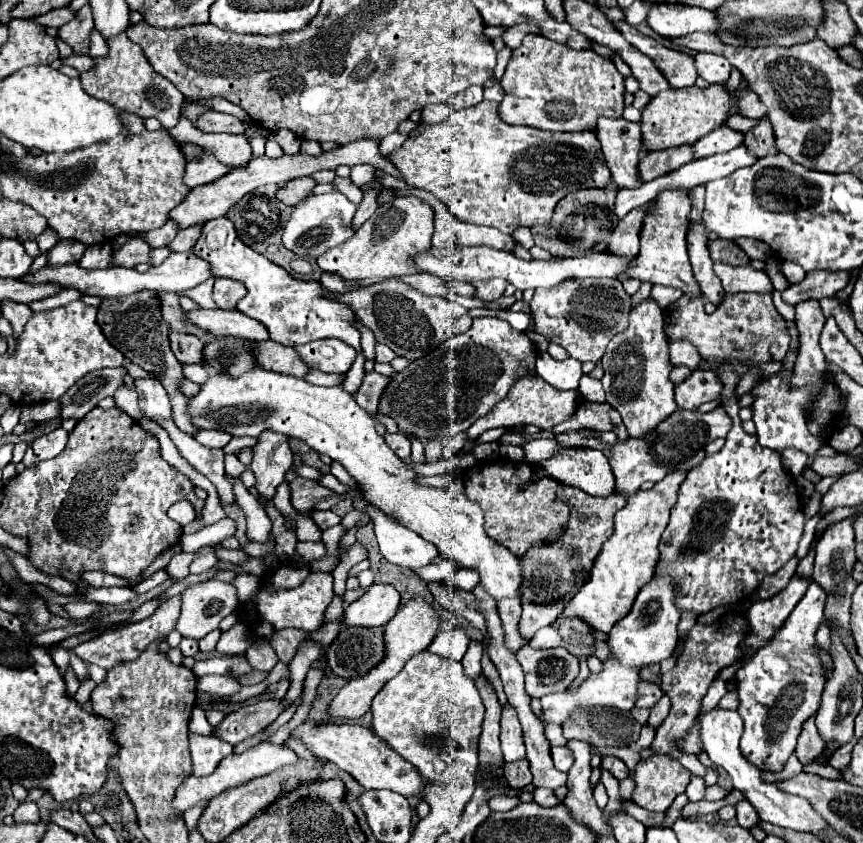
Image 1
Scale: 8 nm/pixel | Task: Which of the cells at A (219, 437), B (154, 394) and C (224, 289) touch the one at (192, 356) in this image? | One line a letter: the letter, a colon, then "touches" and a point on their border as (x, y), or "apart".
A: apart
B: apart
C: apart

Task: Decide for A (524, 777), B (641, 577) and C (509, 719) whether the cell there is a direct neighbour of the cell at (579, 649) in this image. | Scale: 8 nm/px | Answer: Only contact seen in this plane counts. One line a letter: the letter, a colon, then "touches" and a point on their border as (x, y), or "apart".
A: apart
B: touches (580, 619)
C: apart

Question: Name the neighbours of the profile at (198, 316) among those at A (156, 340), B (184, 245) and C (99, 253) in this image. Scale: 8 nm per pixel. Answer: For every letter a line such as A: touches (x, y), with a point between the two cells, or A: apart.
A: apart
B: apart
C: apart

